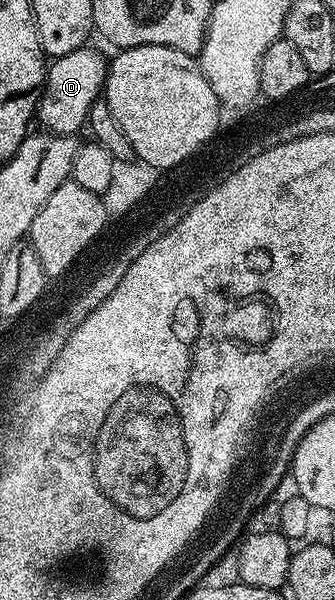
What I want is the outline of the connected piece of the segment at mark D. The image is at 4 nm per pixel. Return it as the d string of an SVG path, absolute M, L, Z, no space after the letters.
M92 47L76 49L71 51L71 55L52 58L45 70L45 83L41 87L41 97L37 100L35 117L38 122L41 120L40 128L51 133L80 134L80 129L83 129L83 126L89 120L91 107L102 96L106 72L106 58L101 58Z

